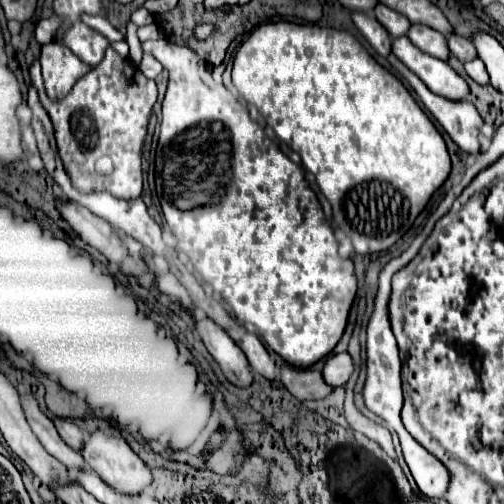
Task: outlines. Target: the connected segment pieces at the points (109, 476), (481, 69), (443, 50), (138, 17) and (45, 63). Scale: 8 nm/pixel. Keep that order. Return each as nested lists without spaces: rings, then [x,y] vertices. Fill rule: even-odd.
[[[95,430],[91,438],[85,442],[81,454],[89,464],[89,468],[93,468],[103,478],[103,482],[111,484],[111,488],[119,494],[129,494],[129,496],[139,494],[145,490],[145,486],[153,482],[151,470],[143,464],[143,460],[129,448],[129,444],[121,436],[109,436],[101,430]]]
[[[475,58],[475,60],[471,60],[471,62],[465,62],[465,70],[467,70],[467,74],[477,82],[477,84],[489,84],[489,74],[487,74],[487,70],[485,70],[485,64],[483,64],[483,60],[479,60],[479,58]]]
[[[413,24],[407,36],[423,52],[427,52],[427,54],[431,54],[439,60],[445,60],[445,62],[449,60],[451,52],[449,52],[449,46],[447,46],[447,38],[441,32],[433,32],[433,28],[429,28],[429,26]]]
[[[141,6],[141,8],[137,8],[137,10],[131,14],[131,20],[133,20],[137,26],[145,26],[145,24],[153,24],[153,22],[155,22],[155,16],[153,16],[145,6]]]
[[[45,44],[41,46],[41,68],[43,68],[43,82],[45,92],[51,100],[61,100],[69,94],[71,86],[83,78],[93,68],[73,56],[61,44]]]

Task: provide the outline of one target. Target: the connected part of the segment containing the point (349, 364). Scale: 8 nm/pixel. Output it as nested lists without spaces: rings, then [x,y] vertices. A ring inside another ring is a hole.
[[[347,352],[327,358],[327,364],[323,368],[323,378],[327,380],[327,384],[345,386],[351,374],[353,374],[353,360]]]

